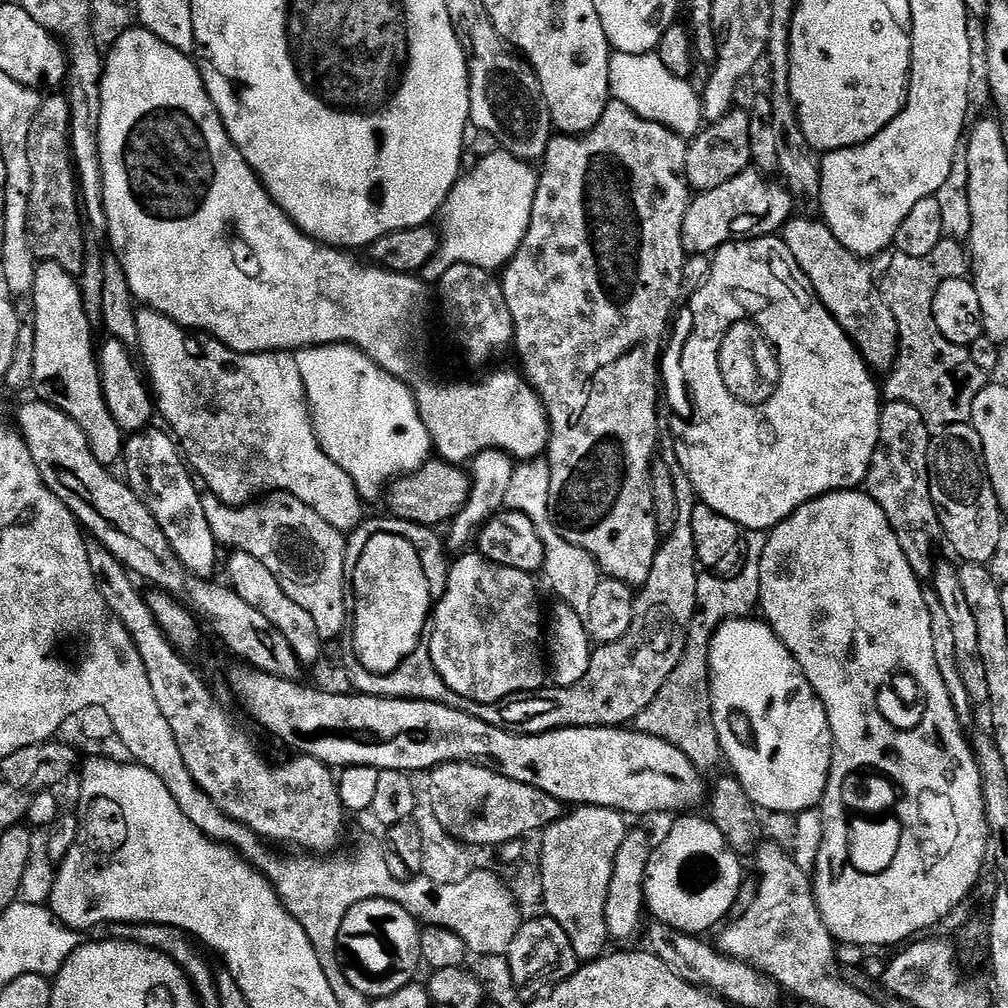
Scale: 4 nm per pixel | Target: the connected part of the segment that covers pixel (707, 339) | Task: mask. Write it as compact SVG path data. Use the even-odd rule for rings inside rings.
M779 235L723 244L711 260L708 281L692 300L697 322L680 356L680 372L692 395L688 404L692 420L676 424L688 443L679 467L690 478L697 497L710 510L718 510L718 514L730 518L741 530L767 533L811 500L831 492L859 489L867 481L880 446L882 388L876 385L877 377L860 349L818 298L810 278ZM736 328L744 332L744 338L746 332L752 332L754 348L768 348L770 352L766 370L774 368L774 376L759 381L760 404L747 404L744 401L747 399L737 395L728 371L722 366L720 334L734 332Z

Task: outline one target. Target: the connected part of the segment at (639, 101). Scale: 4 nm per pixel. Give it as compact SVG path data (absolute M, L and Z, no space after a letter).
M616 52L612 57L612 96L642 118L658 122L685 138L699 136L706 124L702 96L692 82L675 76L656 54L635 56Z

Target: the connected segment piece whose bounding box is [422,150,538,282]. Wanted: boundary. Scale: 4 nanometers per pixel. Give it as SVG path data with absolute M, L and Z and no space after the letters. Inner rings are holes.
M507 150L500 151L490 153L473 172L465 171L457 179L442 209L445 233L440 251L422 269L425 281L439 281L444 271L455 264L503 269L522 246L532 221L538 172L529 161L519 160Z

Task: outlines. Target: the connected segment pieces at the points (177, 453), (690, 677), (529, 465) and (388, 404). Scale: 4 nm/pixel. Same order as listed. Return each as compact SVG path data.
M152 426L127 437L122 457L122 468L128 471L126 483L152 511L182 566L189 568L196 576L208 578L213 575L212 571L220 560L221 549L216 543L215 534L210 530L204 497L182 455L182 449L167 431L164 432Z
M704 648L684 652L674 674L666 678L666 686L662 686L654 702L636 716L634 728L637 732L645 732L678 746L698 769L709 770L721 763L720 739L712 717L712 670L704 672Z
M537 458L517 463L510 493L511 507L525 512L534 522L536 529L540 531L540 537L546 550L546 558L542 569L543 575L548 575L553 590L560 595L559 599L570 605L581 618L584 618L589 615L591 602L594 599L594 590L598 590L602 573L599 564L596 563L596 560L589 552L582 550L582 546L578 546L564 537L563 531L558 527L557 521L550 511L549 501L547 504L543 500L543 496L549 495L551 492L552 469L549 468L547 459Z
M319 344L317 348L301 348L295 353L302 382L308 391L312 409L312 426L319 440L432 440L422 422L416 393L405 381L392 376L382 366L353 344Z

